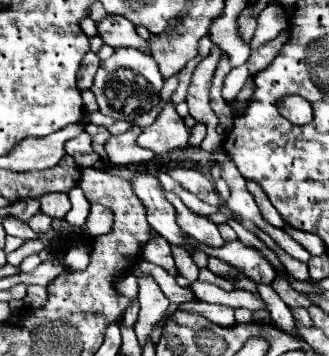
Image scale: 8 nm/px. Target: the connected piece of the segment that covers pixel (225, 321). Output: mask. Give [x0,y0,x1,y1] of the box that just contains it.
[179,300,236,327]

